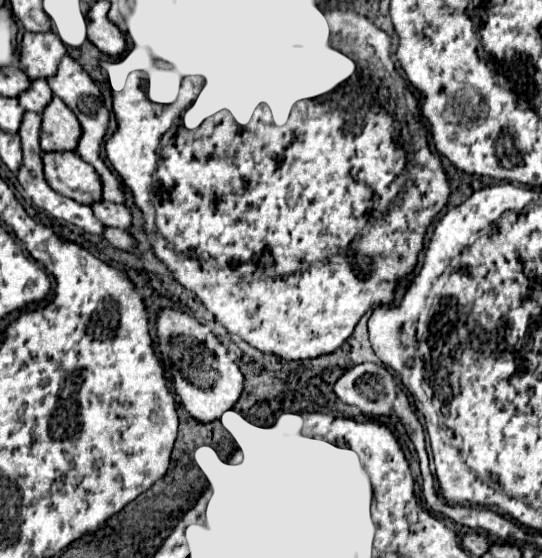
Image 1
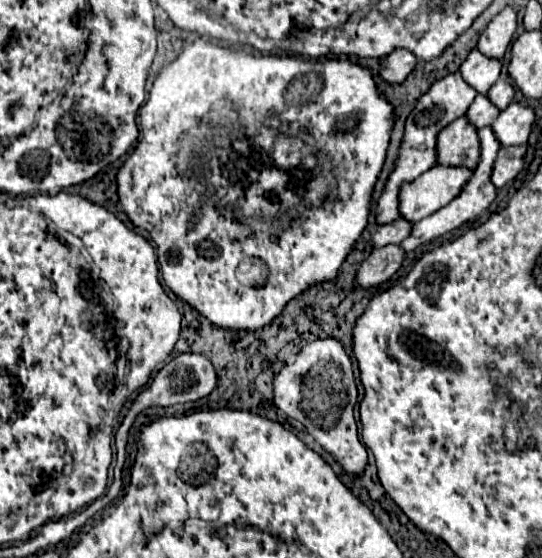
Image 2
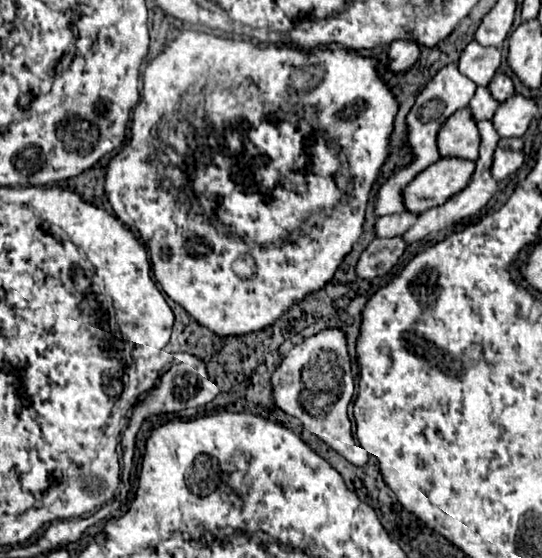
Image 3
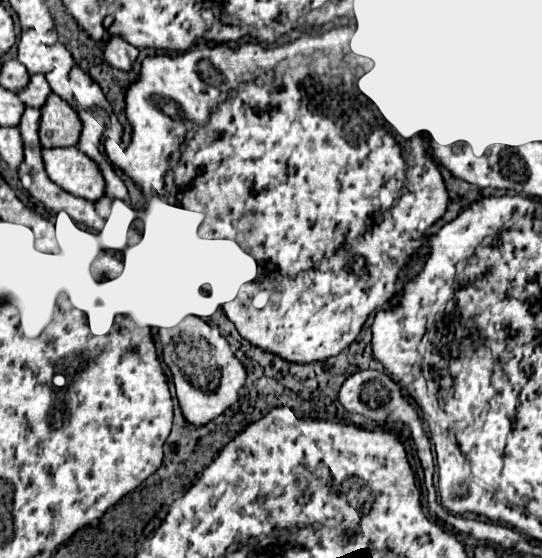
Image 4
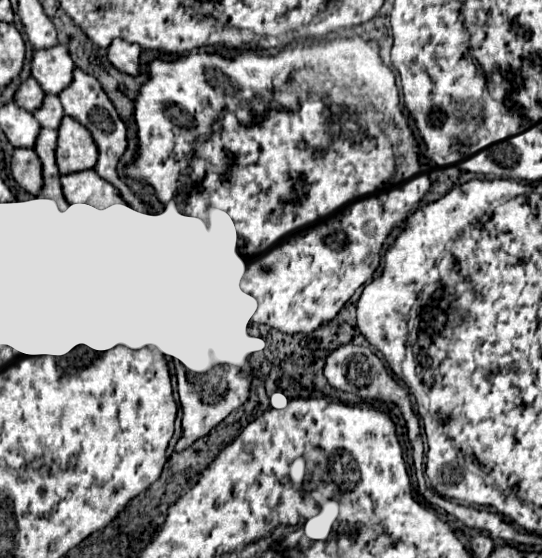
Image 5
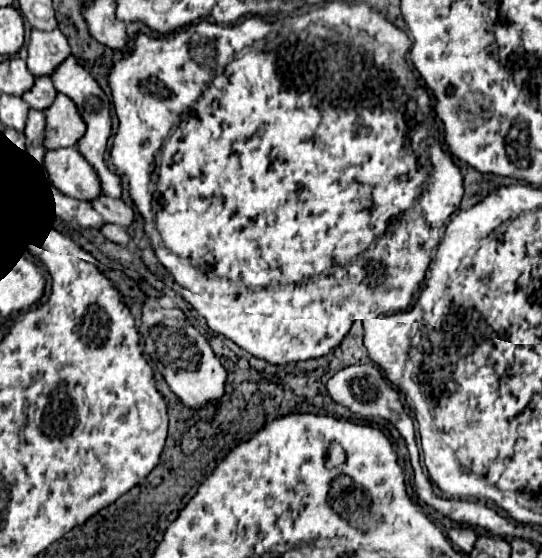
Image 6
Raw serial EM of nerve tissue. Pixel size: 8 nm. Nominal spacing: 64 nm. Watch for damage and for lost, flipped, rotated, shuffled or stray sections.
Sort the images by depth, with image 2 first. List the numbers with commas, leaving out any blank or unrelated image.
2, 3, 5, 4, 1, 6

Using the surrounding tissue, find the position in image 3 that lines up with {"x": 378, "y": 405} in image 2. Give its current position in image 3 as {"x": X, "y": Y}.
{"x": 372, "y": 401}

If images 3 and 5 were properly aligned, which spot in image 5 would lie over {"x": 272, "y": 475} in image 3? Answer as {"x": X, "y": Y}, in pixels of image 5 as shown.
{"x": 271, "y": 463}

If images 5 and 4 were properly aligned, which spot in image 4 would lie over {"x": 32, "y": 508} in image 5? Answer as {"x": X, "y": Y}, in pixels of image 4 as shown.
{"x": 28, "y": 503}

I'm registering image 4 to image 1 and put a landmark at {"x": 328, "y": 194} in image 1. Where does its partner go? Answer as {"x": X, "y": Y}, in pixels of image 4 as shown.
{"x": 334, "y": 203}

